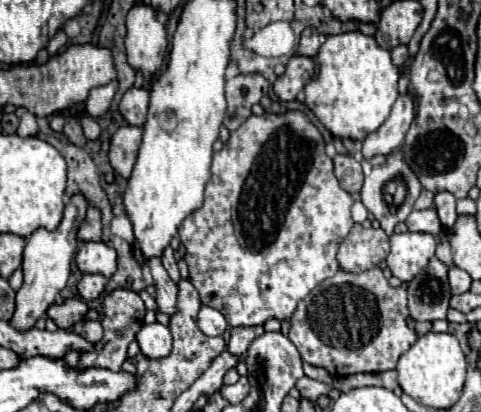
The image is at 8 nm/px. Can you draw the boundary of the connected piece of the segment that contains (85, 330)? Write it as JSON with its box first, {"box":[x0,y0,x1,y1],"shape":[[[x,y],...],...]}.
{"box":[79,320,103,344],"shape":[[[87,320],[87,322],[83,322],[79,326],[79,334],[95,344],[95,342],[99,342],[103,338],[103,326],[101,326],[99,320]]]}

